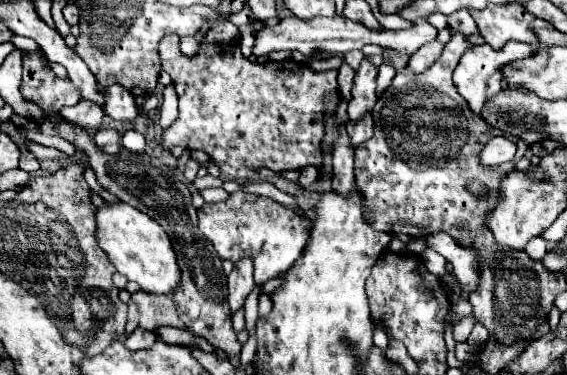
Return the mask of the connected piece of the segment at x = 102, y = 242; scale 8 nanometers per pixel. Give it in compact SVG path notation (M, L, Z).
M105 203L97 209L97 243L107 253L113 267L129 281L139 283L149 293L171 293L181 283L181 269L175 259L171 241L163 227L127 203Z

